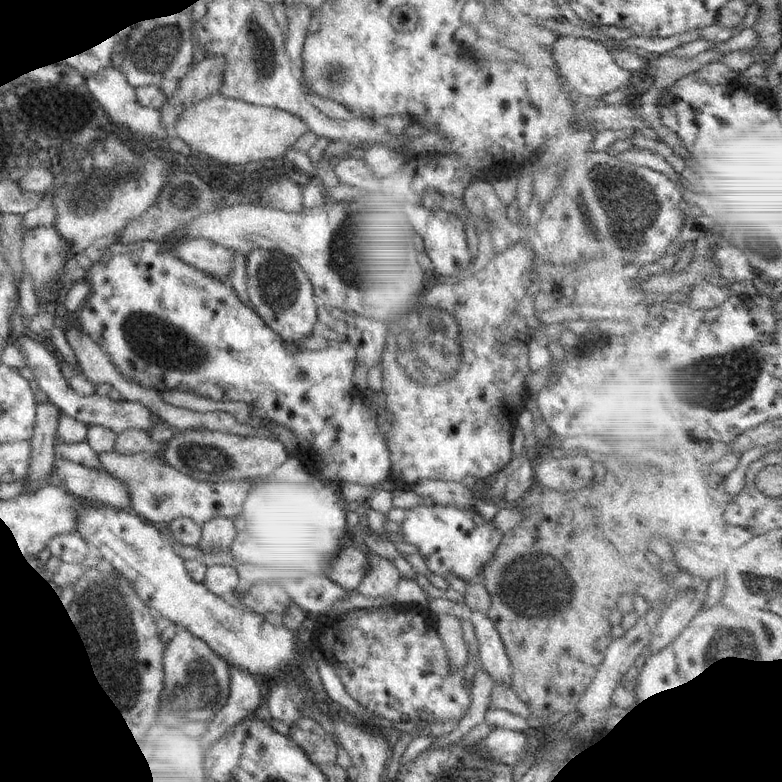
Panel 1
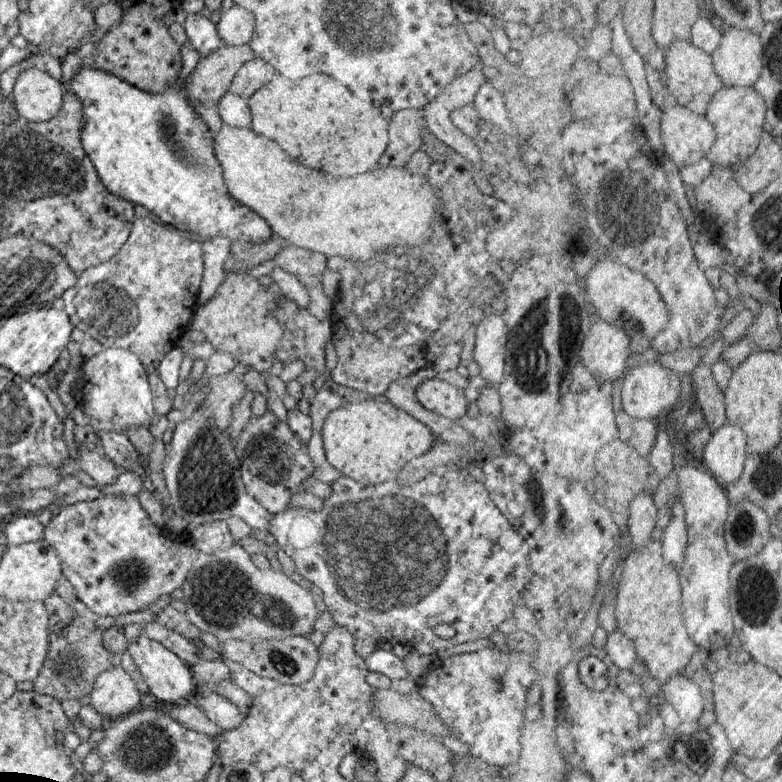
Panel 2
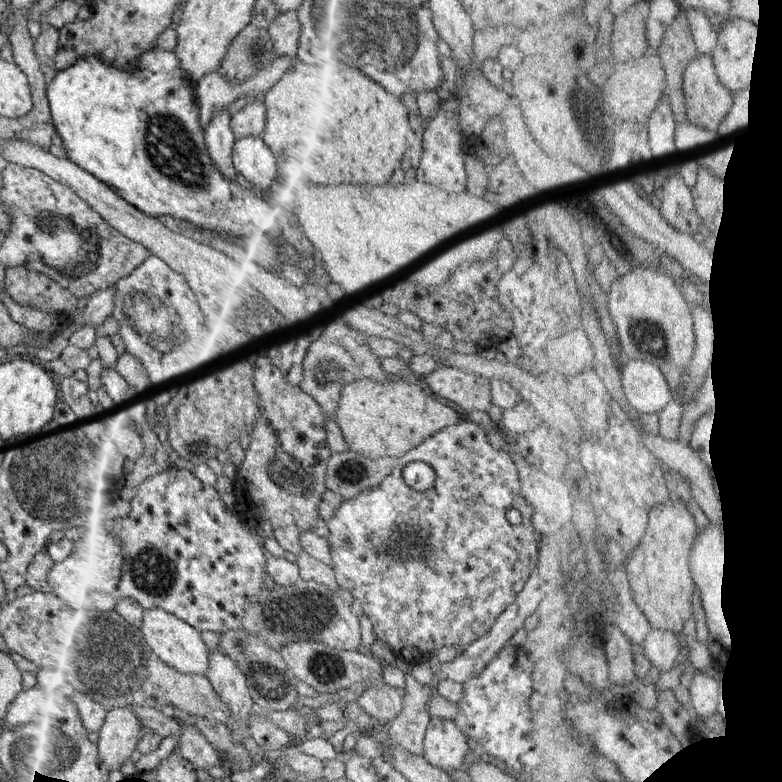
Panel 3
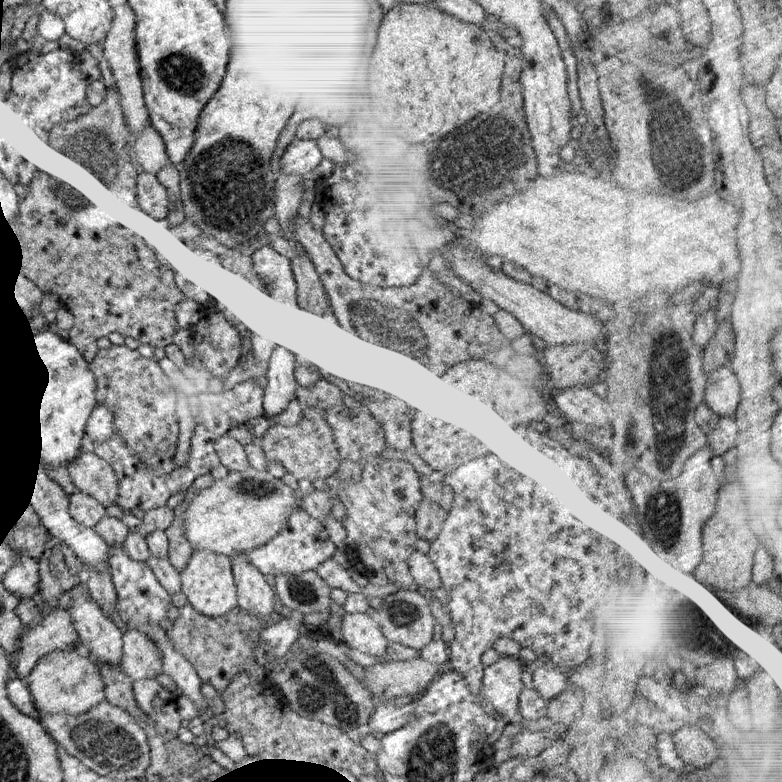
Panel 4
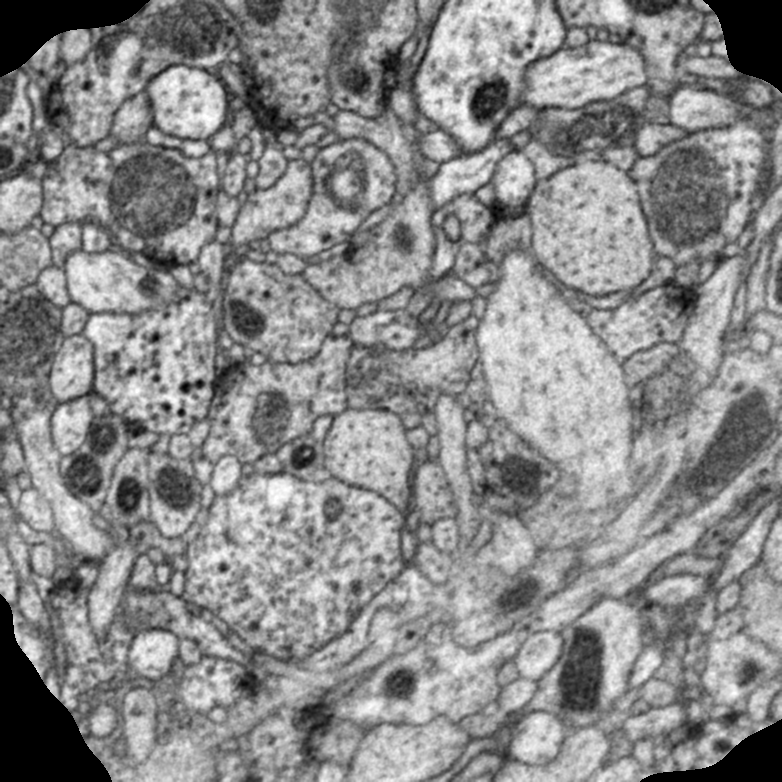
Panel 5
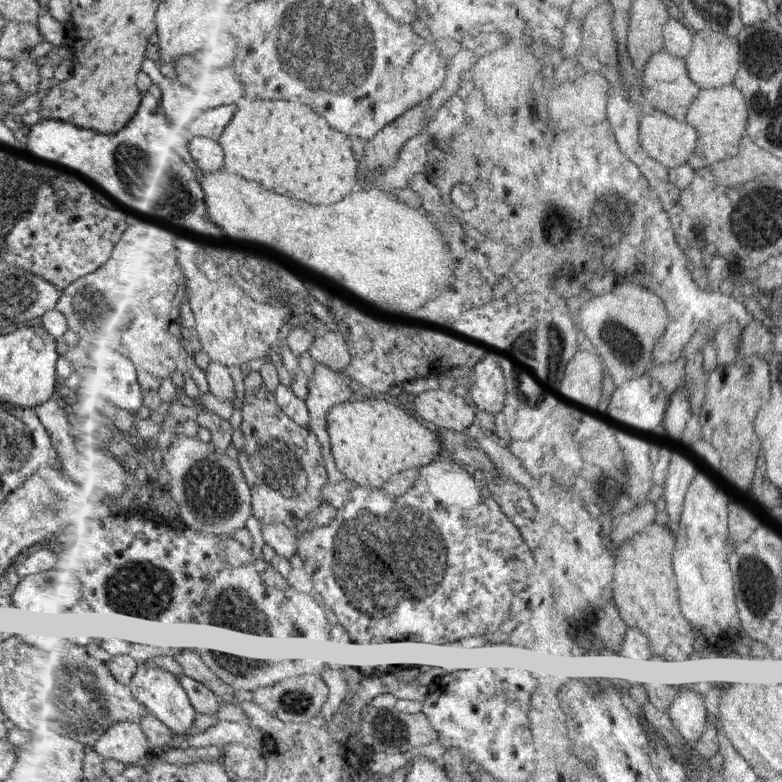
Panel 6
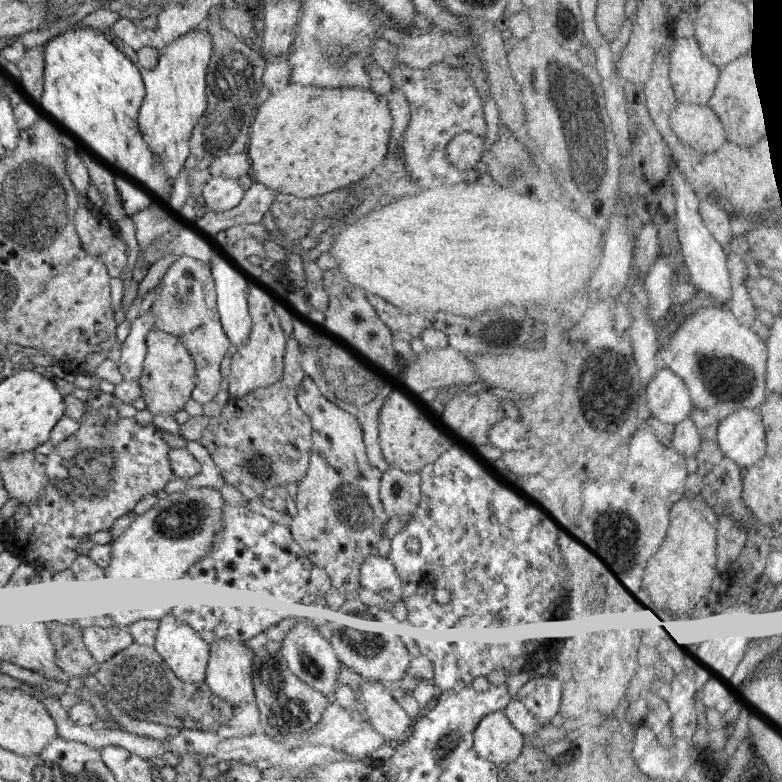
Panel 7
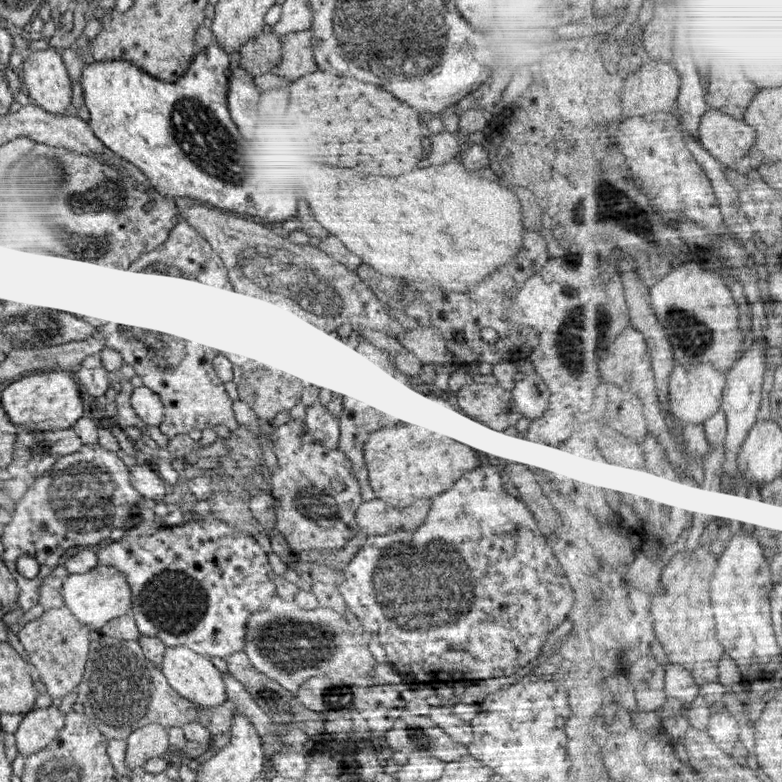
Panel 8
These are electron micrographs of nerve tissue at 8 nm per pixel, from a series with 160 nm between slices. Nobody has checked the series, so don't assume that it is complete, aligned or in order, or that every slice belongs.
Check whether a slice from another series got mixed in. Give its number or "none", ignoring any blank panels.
1

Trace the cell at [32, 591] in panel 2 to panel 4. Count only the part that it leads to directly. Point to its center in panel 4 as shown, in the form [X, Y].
[246, 511]

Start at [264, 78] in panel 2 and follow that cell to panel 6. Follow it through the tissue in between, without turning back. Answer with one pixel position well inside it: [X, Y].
[212, 123]

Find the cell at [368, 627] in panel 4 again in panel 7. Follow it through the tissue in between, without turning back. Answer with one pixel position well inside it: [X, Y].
[380, 711]

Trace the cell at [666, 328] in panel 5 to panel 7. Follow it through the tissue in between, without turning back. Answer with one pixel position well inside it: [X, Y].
[446, 107]

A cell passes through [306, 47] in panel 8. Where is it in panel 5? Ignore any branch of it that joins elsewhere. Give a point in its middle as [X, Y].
[652, 138]

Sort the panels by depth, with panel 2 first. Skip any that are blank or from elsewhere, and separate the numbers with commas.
2, 6, 8, 3, 5, 7, 4

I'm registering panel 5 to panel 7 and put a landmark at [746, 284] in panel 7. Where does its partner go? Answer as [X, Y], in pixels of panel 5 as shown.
[678, 670]

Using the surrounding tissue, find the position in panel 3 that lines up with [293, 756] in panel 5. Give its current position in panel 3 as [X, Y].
[607, 657]

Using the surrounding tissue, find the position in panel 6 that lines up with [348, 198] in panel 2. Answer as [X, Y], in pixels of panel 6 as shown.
[312, 230]

